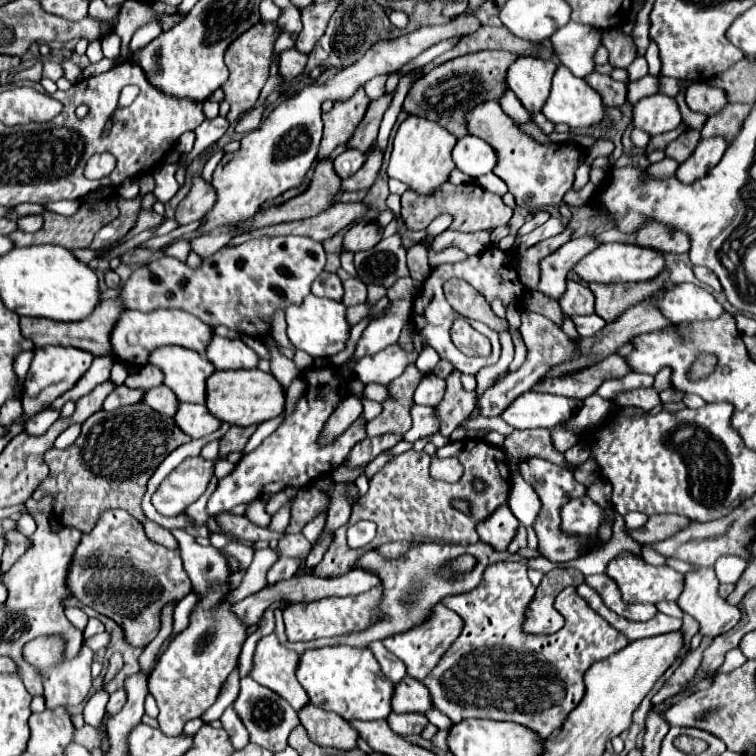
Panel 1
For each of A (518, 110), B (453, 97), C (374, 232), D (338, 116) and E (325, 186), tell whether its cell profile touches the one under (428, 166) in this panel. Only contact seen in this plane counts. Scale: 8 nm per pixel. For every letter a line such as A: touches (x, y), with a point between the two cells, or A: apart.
A: apart
B: touches (436, 122)
C: apart
D: apart
E: apart

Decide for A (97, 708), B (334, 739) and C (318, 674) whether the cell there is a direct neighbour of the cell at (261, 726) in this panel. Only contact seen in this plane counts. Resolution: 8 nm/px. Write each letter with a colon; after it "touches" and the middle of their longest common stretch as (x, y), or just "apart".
A: apart
B: touches (299, 718)
C: apart

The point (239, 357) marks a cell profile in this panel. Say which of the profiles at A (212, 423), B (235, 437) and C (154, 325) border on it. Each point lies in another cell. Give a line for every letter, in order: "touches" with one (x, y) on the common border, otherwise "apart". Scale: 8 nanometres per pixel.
A: apart
B: apart
C: touches (208, 345)

